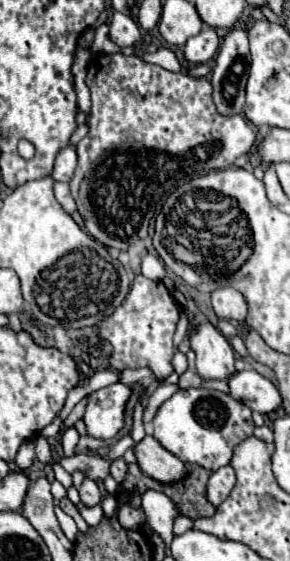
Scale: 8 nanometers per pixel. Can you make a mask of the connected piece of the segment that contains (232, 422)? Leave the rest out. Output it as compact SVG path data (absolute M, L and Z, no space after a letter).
M198 387L180 389L168 401L160 405L154 415L154 437L160 445L182 459L184 463L202 465L204 469L216 471L230 463L232 449L252 435L252 415L250 407L232 399L226 393Z

